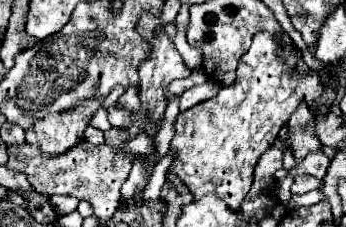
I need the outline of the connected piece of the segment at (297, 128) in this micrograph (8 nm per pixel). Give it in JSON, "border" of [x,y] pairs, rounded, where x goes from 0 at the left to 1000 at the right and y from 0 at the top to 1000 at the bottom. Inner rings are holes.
{"border":[[[870,454],[858,471],[829,551],[835,551],[835,621],[847,630],[847,683],[858,718],[870,718],[887,692],[887,674],[934,656],[934,630],[910,586],[910,507],[893,489],[887,454]]]}

